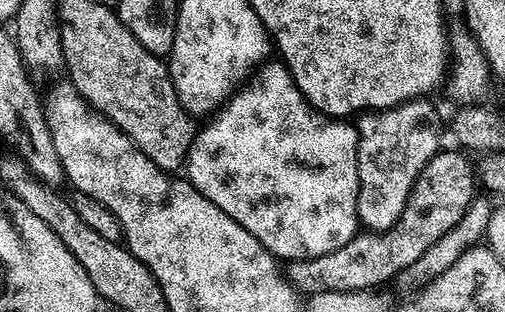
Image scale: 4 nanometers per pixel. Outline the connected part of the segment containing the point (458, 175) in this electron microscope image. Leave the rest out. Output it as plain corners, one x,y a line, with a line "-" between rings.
439,150
427,162
408,194
408,202
404,206
400,218
392,227
385,228
382,232
366,230
361,234
356,234
348,243
340,246
340,250
336,250
332,254
320,254
316,258
289,261
285,265
284,275
290,281
290,287
299,294
313,294
315,292
365,292
377,289
379,287
377,284
389,285
398,272
412,266
412,262
416,262
416,258
420,258
420,254
424,254
424,250
428,250
428,246
440,242
440,238
444,238
444,234
448,234
448,230
452,230
456,226
456,222
460,222
460,218
464,218
464,214
474,201
476,168
475,165
473,168
465,160
467,157
461,151
458,152

